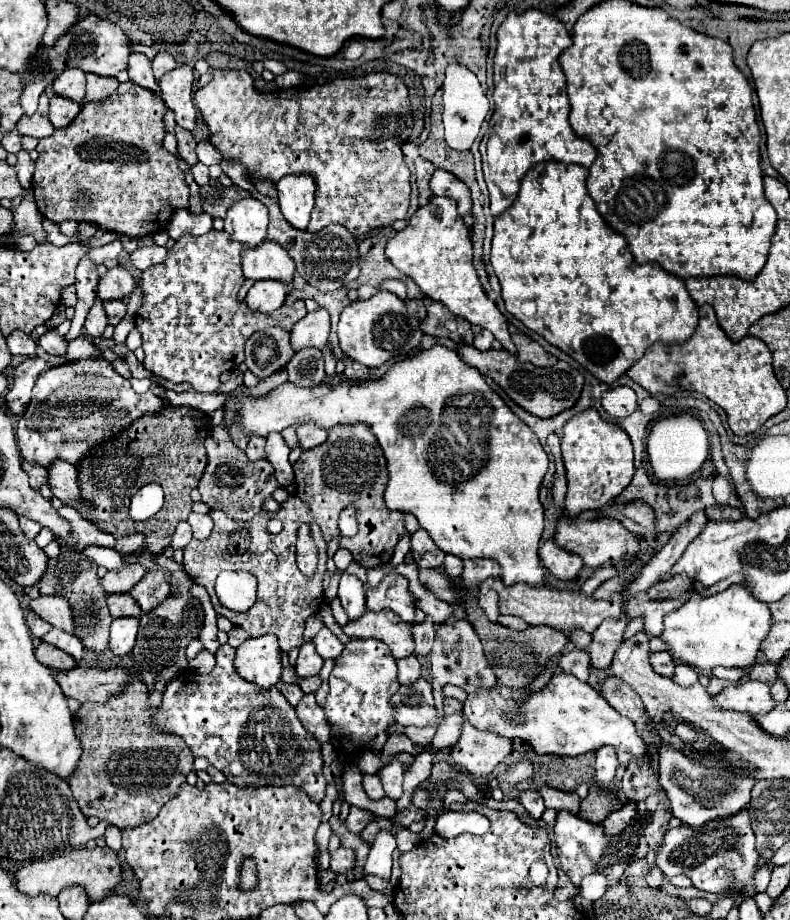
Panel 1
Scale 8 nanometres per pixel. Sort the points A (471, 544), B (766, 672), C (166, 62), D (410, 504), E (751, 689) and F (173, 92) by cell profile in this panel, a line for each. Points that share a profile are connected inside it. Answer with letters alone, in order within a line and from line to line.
A D
B
C
E
F

